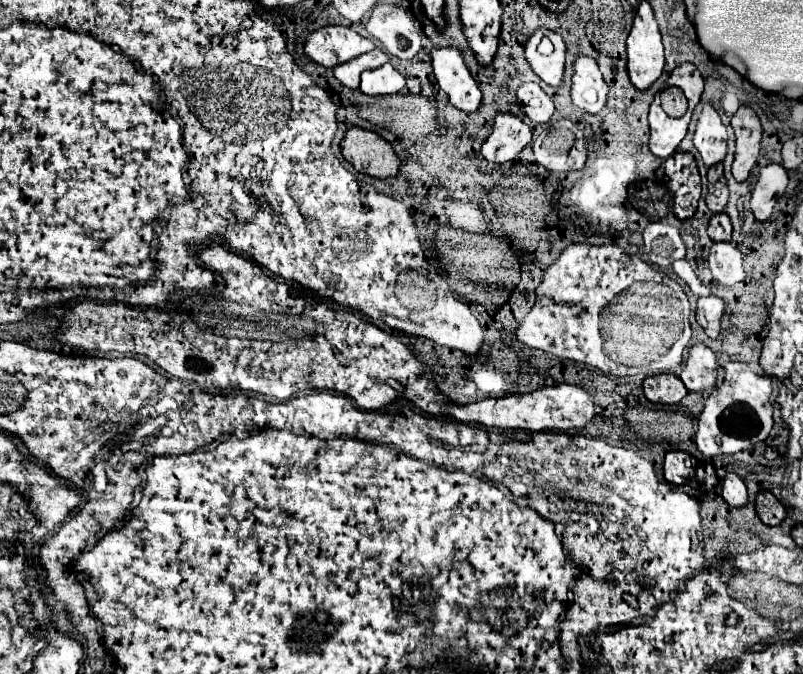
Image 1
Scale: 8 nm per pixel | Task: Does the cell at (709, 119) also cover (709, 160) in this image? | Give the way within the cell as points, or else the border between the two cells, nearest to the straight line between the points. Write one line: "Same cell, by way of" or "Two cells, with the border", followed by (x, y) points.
Same cell, by way of (698, 142)

